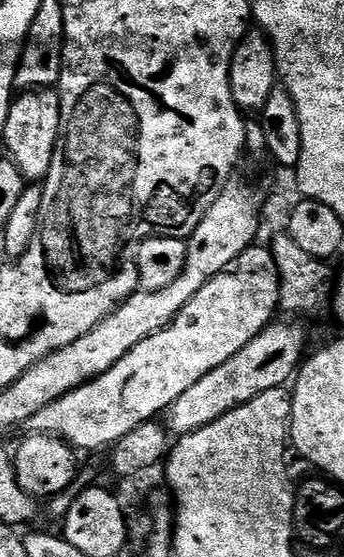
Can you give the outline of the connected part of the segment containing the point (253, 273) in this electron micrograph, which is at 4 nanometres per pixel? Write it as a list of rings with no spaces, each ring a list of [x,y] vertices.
[[[269,247],[244,250],[234,265],[216,274],[168,326],[144,338],[140,346],[132,346],[120,362],[95,380],[44,406],[28,421],[29,431],[59,436],[75,450],[107,449],[136,426],[161,417],[161,412],[163,415],[184,390],[196,386],[204,374],[228,362],[232,354],[240,354],[275,319],[274,311],[279,308],[280,278]]]

